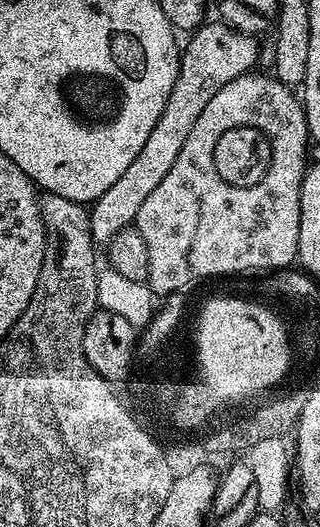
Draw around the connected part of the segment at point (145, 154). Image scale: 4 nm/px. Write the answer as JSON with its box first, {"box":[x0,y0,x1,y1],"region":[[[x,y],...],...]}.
{"box":[89,20,259,243],"region":[[[221,20],[203,23],[189,34],[190,42],[185,42],[178,62],[176,83],[172,87],[172,95],[168,95],[168,103],[164,103],[164,111],[160,111],[160,119],[156,119],[156,127],[148,134],[144,147],[140,147],[140,155],[132,159],[132,164],[89,206],[90,230],[95,242],[109,243],[120,231],[131,228],[137,222],[138,212],[144,199],[156,191],[163,181],[164,175],[172,171],[172,163],[176,163],[176,155],[184,148],[188,134],[200,119],[200,111],[212,100],[212,95],[220,91],[232,79],[242,77],[251,72],[259,64],[259,42],[249,33],[241,33],[233,24]]]}

